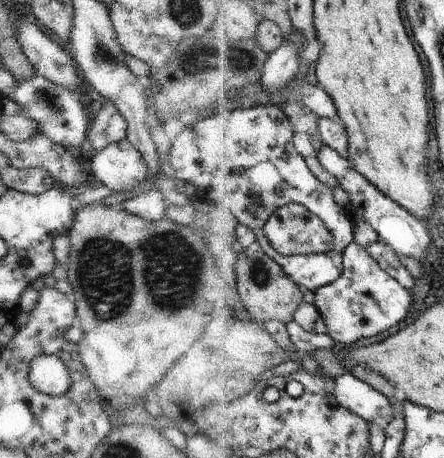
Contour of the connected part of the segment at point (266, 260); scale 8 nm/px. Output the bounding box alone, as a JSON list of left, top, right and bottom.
[235,244,304,325]

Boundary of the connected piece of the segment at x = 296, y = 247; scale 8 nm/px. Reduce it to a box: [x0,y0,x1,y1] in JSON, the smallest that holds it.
[265,203,336,256]

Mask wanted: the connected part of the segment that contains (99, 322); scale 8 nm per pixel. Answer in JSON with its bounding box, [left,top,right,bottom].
[67,202,234,412]

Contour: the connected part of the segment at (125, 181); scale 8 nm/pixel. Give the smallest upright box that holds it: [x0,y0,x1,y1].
[90,139,146,190]

